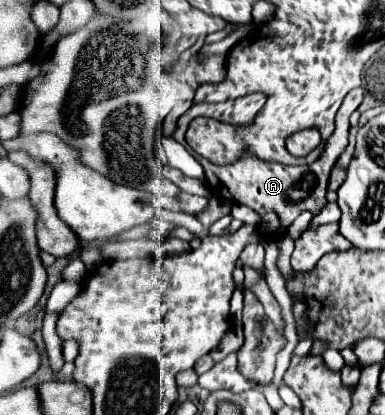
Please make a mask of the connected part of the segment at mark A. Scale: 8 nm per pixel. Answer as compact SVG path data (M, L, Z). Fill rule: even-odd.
M362 87L350 91L350 95L346 97L346 103L342 103L342 107L336 115L336 129L330 135L330 139L326 141L324 153L320 155L320 159L316 159L310 165L286 167L286 165L278 165L278 163L260 163L260 159L246 157L246 159L240 159L238 163L216 167L216 165L208 163L206 159L202 159L200 155L196 155L198 163L204 167L206 181L208 181L212 195L218 193L224 199L252 207L262 217L262 233L266 237L282 235L302 211L312 211L314 215L320 213L320 209L326 205L324 197L326 197L326 189L328 189L330 171L332 171L334 163L338 161L338 157L348 147L348 129L350 129L348 119L360 107L362 99L364 99Z

